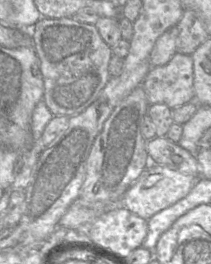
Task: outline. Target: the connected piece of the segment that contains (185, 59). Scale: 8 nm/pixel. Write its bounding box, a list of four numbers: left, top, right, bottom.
[141,53,195,109]

